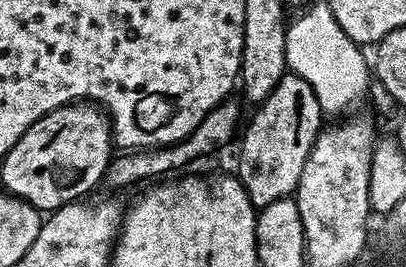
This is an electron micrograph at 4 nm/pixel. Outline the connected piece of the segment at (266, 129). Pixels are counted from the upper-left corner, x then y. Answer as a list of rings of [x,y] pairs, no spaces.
[[[290,71],[284,73],[283,78],[273,87],[273,91],[267,98],[258,102],[256,109],[259,110],[252,115],[248,125],[246,122],[241,133],[243,146],[239,149],[237,176],[247,194],[251,196],[251,202],[254,203],[256,210],[260,210],[269,203],[277,203],[277,199],[291,197],[294,194],[301,179],[301,171],[305,171],[305,159],[309,159],[309,151],[313,147],[319,130],[324,128],[325,114],[317,103],[317,95],[313,95],[313,87],[309,87],[305,79],[301,79],[296,73]]]

